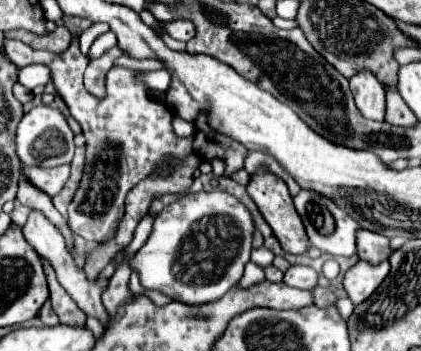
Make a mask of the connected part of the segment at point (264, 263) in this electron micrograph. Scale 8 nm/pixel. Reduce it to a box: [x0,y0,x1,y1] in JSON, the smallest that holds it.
[251,247,273,269]

